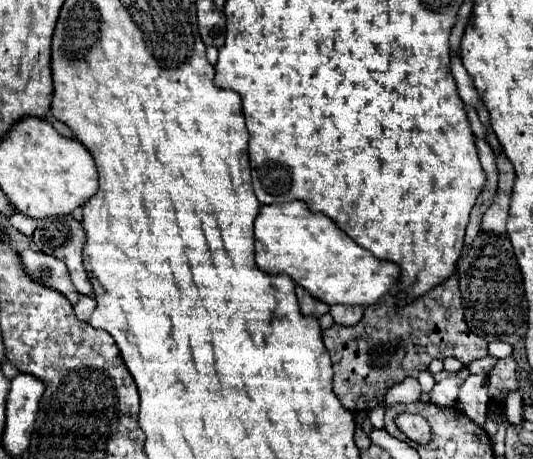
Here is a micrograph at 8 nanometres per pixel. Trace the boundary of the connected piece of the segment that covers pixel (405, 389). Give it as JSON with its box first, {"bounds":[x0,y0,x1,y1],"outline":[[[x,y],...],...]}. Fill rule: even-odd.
{"bounds":[386,377,422,405],"outline":[[[414,377],[404,379],[400,385],[394,385],[388,395],[386,395],[386,405],[394,405],[394,403],[414,403],[418,401],[422,395],[420,383]]]}

